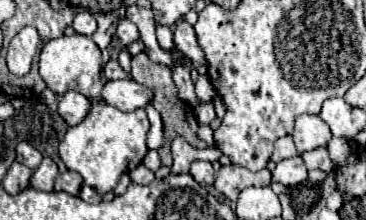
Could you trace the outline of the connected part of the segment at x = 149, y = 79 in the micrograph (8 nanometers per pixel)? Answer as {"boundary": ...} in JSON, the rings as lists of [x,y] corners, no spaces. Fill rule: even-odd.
{"boundary":[[[138,53],[136,57],[132,57],[130,77],[132,77],[134,81],[138,81],[140,85],[146,85],[146,87],[154,89],[154,101],[152,101],[152,105],[154,105],[154,109],[162,115],[162,121],[164,121],[164,141],[166,141],[166,143],[158,149],[160,159],[162,159],[162,165],[168,165],[168,167],[172,165],[170,143],[172,143],[172,139],[174,139],[176,135],[182,135],[182,137],[184,137],[192,147],[196,147],[196,149],[206,149],[206,147],[210,147],[206,141],[202,141],[202,139],[196,135],[196,131],[192,131],[190,123],[188,123],[188,119],[186,119],[186,109],[188,109],[188,105],[178,97],[178,89],[176,89],[172,77],[170,77],[170,69],[168,69],[166,65],[160,65],[160,63],[150,61],[150,57],[148,57],[146,53]]]}

